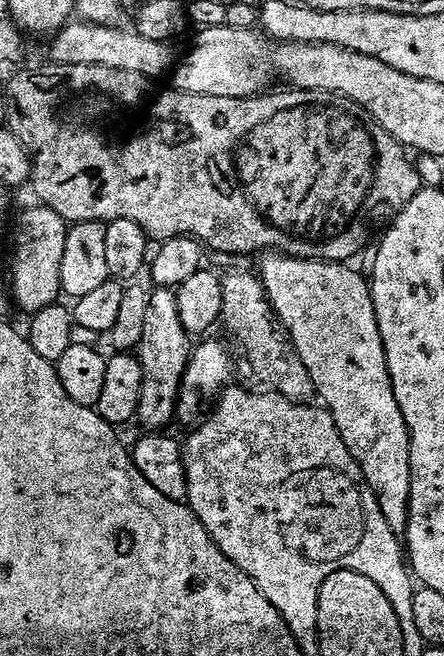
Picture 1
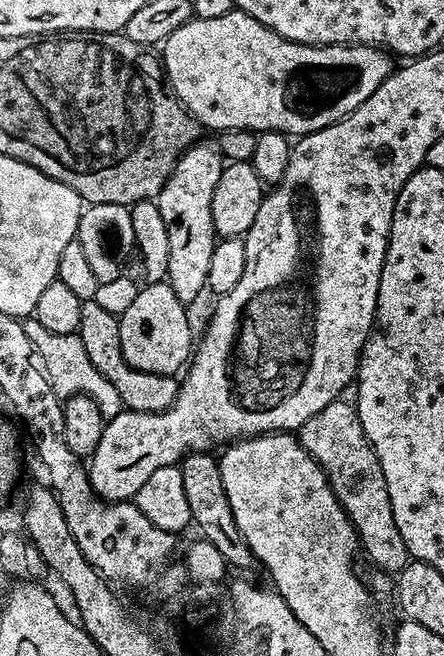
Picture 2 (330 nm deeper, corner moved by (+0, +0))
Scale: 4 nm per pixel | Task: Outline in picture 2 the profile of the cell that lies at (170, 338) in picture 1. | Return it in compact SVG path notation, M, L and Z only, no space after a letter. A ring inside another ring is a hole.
M204 143L193 144L180 155L180 161L174 166L170 178L154 198L166 221L166 235L170 237L170 266L166 282L174 294L185 302L198 299L200 291L203 293L207 289L210 257L214 255L218 239L214 230L212 203L214 186L218 186L218 178L222 178L226 160L217 145L215 148L212 144Z

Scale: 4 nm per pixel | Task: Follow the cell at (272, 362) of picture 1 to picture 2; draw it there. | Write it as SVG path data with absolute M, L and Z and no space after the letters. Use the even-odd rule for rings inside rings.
M341 398L330 402L326 410L318 410L314 418L298 429L300 445L318 462L328 475L330 486L338 502L346 510L350 522L356 527L359 547L384 572L399 574L410 562L406 542L398 534L398 522L394 522L394 510L390 510L390 490L386 490L386 474L382 474L382 462L372 449L372 443L362 430L362 422L356 413L355 403Z

